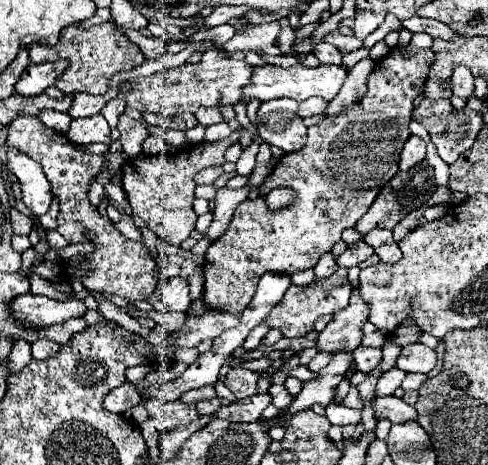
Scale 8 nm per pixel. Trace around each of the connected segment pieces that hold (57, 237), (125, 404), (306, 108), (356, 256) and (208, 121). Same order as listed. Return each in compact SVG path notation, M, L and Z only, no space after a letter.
M48 231L46 233L46 243L48 243L48 249L62 249L62 247L68 245L68 241L56 231Z
M124 381L120 387L112 389L104 399L104 407L108 411L112 411L112 413L118 413L118 415L126 413L128 409L132 409L132 407L136 407L140 403L142 403L140 391L128 381Z
M308 99L308 101L302 101L300 107L298 107L298 115L302 117L312 117L312 115L318 115L326 109L326 101L324 99Z
M360 239L360 241L356 241L356 243L348 245L348 249L346 249L340 257L336 257L336 263L338 263L340 267L350 269L350 267L360 265L362 261L366 261L370 255L374 255L374 251L370 249L370 245L368 245L368 243L364 243L364 241Z
M200 107L198 113L196 113L196 119L200 125L208 127L208 125L214 125L214 123L220 123L222 121L222 115L216 107Z

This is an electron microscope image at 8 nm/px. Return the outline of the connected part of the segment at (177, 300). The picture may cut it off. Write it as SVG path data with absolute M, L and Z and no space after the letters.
M172 277L162 285L162 301L170 311L188 311L190 307L190 285L184 277Z

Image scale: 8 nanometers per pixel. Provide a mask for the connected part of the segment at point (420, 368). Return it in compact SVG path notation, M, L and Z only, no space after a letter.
M412 343L402 347L396 367L406 373L430 373L436 365L436 351L424 343Z

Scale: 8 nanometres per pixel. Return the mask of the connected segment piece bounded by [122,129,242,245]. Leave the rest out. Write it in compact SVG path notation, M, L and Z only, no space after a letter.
M236 129L230 137L222 139L222 141L216 141L216 143L198 143L198 145L190 145L186 151L182 151L180 155L176 157L170 157L170 155L154 155L154 157L130 157L126 161L126 165L122 167L122 187L126 191L126 197L134 209L134 213L138 217L142 217L148 227L164 241L172 243L172 245L180 245L184 239L190 237L190 231L194 229L196 225L196 215L192 211L192 201L194 201L194 175L198 171L202 171L204 167L212 167L212 165L222 165L226 159L224 159L224 151L232 145L232 143L238 143L242 135L242 129Z

